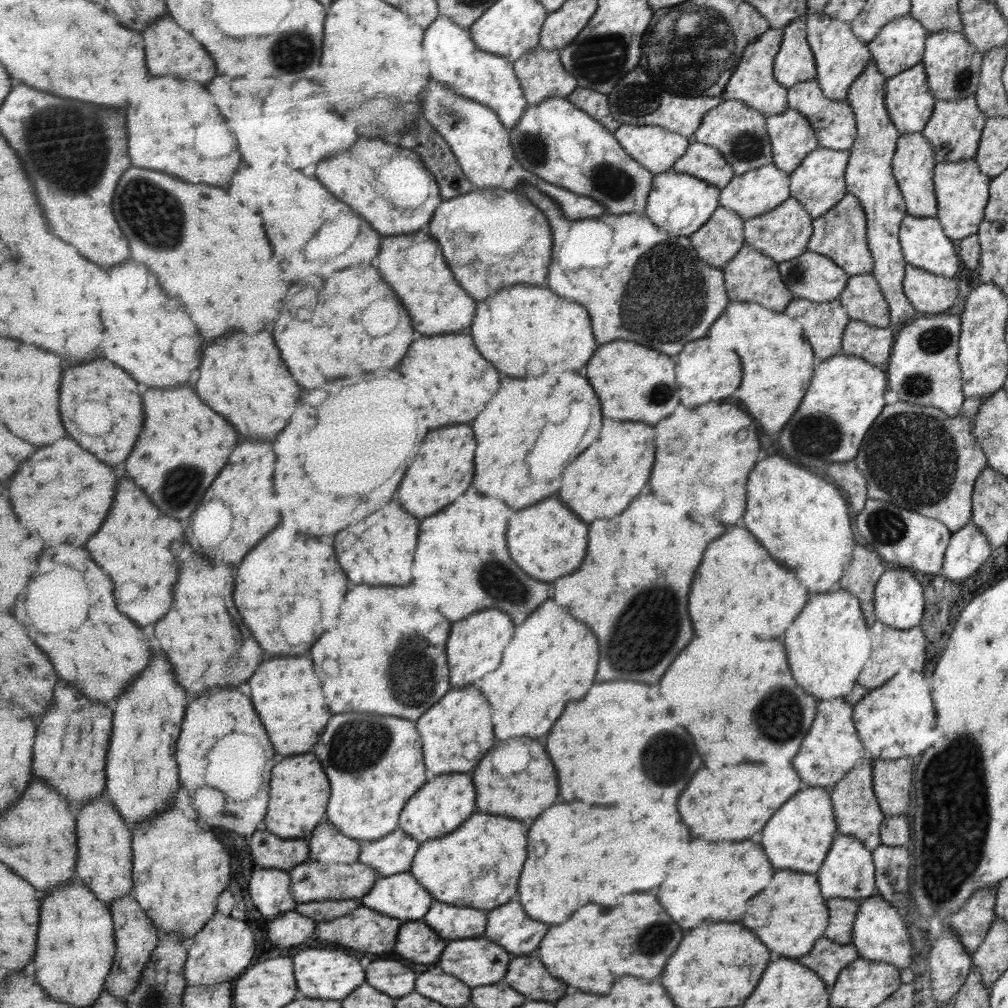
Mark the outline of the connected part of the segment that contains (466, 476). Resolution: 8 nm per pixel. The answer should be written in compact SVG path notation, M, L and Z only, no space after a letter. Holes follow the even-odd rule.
M467 424L461 426L447 426L441 430L433 430L417 454L409 474L399 486L399 502L415 516L425 518L437 514L447 504L455 502L473 482L475 476L475 448L477 440L473 428ZM435 472L435 474L433 474Z

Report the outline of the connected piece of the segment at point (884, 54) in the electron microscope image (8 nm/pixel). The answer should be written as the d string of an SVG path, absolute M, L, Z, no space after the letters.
M907 14L884 24L866 45L877 71L890 78L921 61L927 35L921 23Z

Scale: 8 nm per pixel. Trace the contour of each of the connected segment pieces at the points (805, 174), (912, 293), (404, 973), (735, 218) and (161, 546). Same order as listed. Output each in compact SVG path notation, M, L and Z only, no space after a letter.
M815 148L799 162L789 175L789 196L794 198L812 219L820 217L837 204L845 190L844 170L849 156L848 150Z
M905 263L902 293L916 312L943 314L955 302L957 282Z
M374 960L366 966L368 983L393 998L411 994L418 975L413 968L395 960Z
M719 206L707 222L688 237L699 258L721 270L744 244L743 219L735 211Z
M121 476L121 486L117 486L117 502L113 502L113 514L105 520L105 526L89 540L89 552L93 554L93 560L103 566L103 570L109 570L113 574L113 582L117 586L117 606L121 606L123 614L129 614L133 622L139 626L149 626L161 620L171 604L173 604L173 586L177 582L179 574L179 562L177 556L171 550L173 540L185 538L185 524L178 518L165 516L145 494L141 486L133 482L129 476Z

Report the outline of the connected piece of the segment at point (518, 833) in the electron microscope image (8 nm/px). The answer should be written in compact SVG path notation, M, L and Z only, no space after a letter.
M473 813L460 829L446 834L443 838L422 842L410 872L433 895L433 898L447 904L471 906L471 884L475 880L475 866L487 866L485 870L499 872L499 882L505 884L505 890L497 900L485 902L485 911L492 911L495 907L511 902L511 898L519 890L519 878L529 856L527 846L529 846L527 824L505 816Z

